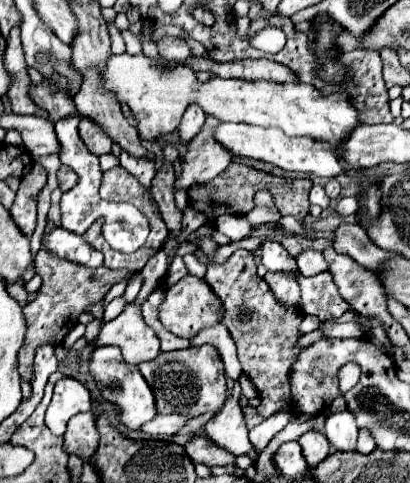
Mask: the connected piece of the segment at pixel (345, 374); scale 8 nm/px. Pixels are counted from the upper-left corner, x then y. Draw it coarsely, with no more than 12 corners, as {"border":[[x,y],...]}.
{"border":[[345,363],[337,373],[341,393],[359,381],[361,367]]}

